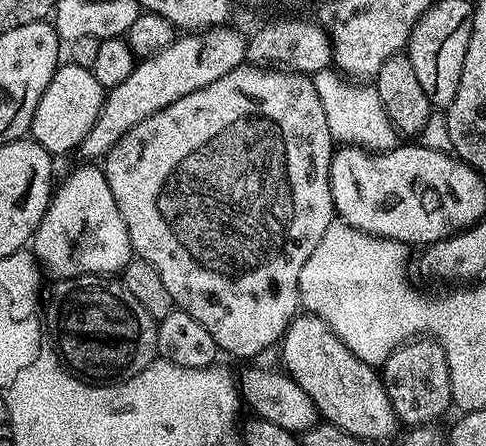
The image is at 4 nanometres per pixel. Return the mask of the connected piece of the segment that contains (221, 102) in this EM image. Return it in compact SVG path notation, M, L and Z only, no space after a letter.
M245 63L230 71L230 75L214 79L210 87L190 91L190 95L182 95L178 103L170 103L170 107L162 107L162 111L150 115L150 119L142 119L138 127L118 139L116 146L102 161L106 183L110 183L110 195L114 195L118 211L122 211L133 254L139 260L150 263L158 275L162 275L162 284L166 291L170 291L173 306L194 315L194 319L198 319L198 323L214 335L217 350L224 352L225 349L232 357L256 357L283 338L288 324L301 308L302 267L306 267L306 259L314 255L314 247L322 243L322 235L326 235L328 228L334 224L336 208L330 191L334 142L330 135L330 123L326 123L324 100L315 90L313 82L311 76L295 71Z

